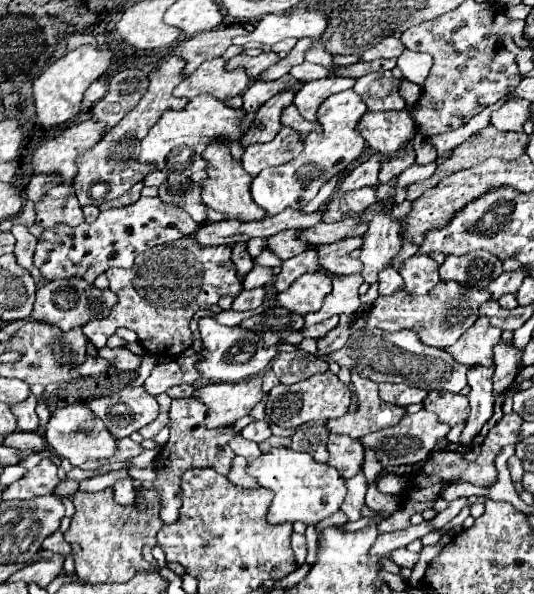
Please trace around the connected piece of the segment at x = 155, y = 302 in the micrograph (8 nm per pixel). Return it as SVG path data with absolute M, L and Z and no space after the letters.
M184 236L176 242L146 250L128 270L110 268L106 276L118 302L112 306L108 318L86 322L82 332L96 348L102 348L108 336L112 336L112 328L126 326L138 334L138 342L146 352L158 358L182 354L194 342L188 328L194 312L218 304L222 296L238 296L242 292L242 282L236 276L236 266L230 256L230 246L200 246L190 236Z

